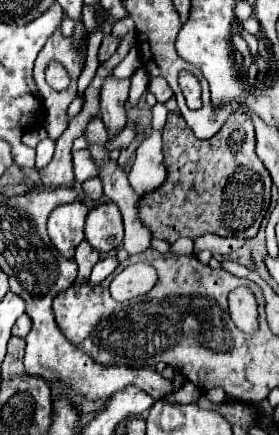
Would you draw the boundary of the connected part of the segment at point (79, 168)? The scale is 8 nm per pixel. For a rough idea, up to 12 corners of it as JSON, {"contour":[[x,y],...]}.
{"contour":[[88,150],[74,152],[78,182],[98,176],[98,164]]}

